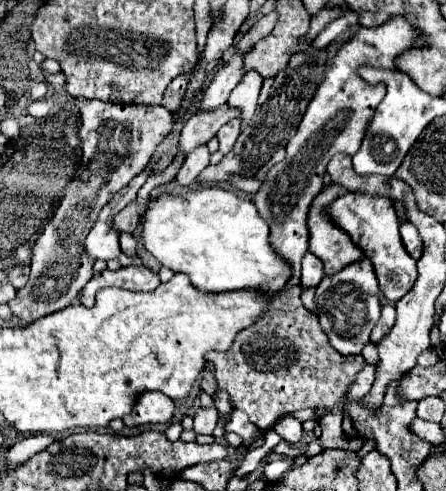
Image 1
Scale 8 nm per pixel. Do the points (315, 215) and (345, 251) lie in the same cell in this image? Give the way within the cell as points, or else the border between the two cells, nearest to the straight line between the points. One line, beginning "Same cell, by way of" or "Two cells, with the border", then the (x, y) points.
Same cell, by way of (343, 241)

